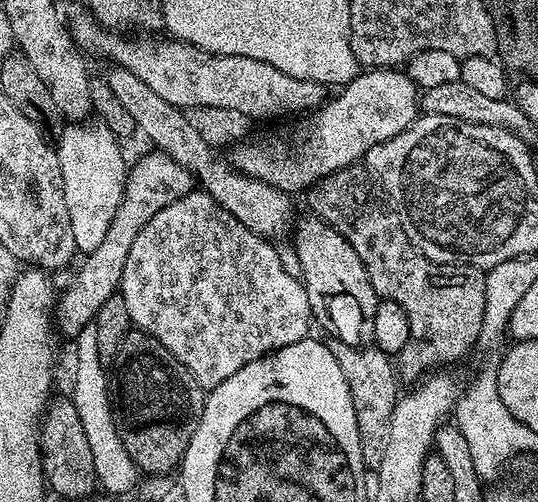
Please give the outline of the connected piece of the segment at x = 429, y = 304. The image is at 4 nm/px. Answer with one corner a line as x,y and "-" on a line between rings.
364,165
343,167
341,171
328,175
318,183
312,184
306,192
308,207
313,216
328,223
362,257
362,265
366,265
366,273
370,277
370,285
374,285
380,299
398,301
402,309
406,309
406,317
410,317
410,341
406,341
406,349
398,356
398,375
408,385
415,384
429,373
435,372
443,363
450,363
460,358
475,343
481,342
482,317
486,317
486,281
485,272
479,267
471,267
465,263
435,263
430,261
408,239
404,228
404,220
400,218
395,206
390,202
375,175

